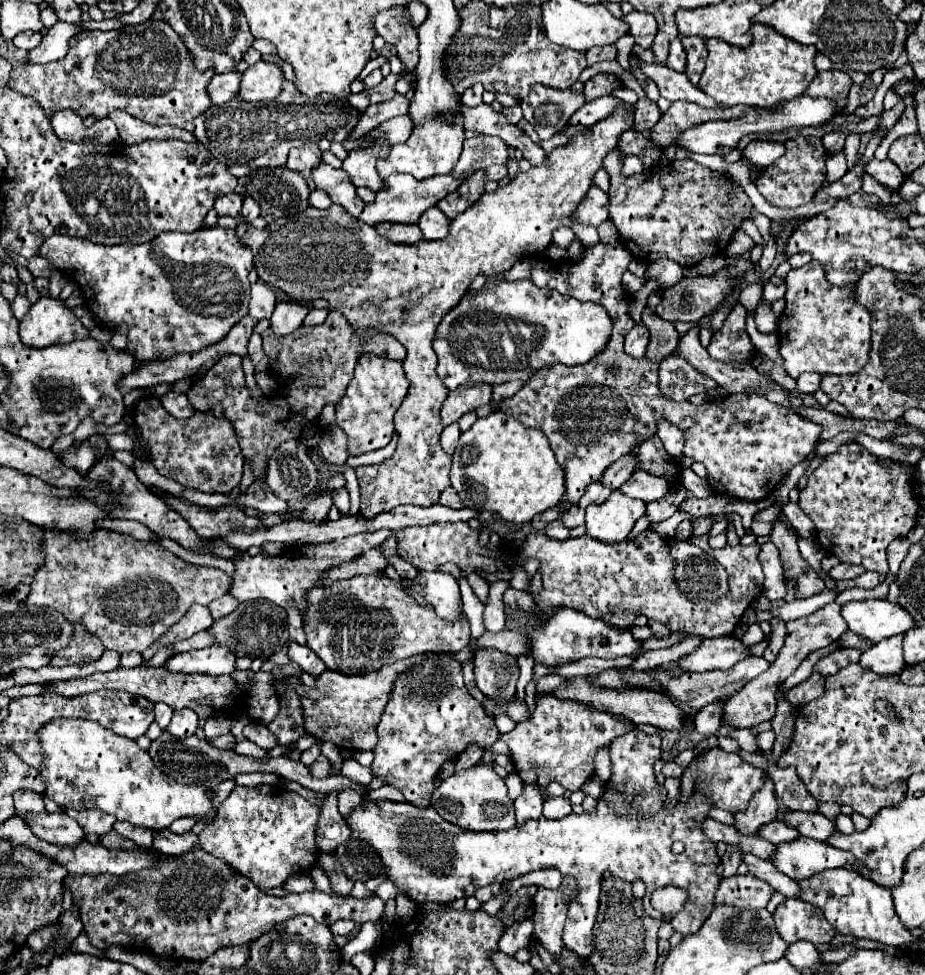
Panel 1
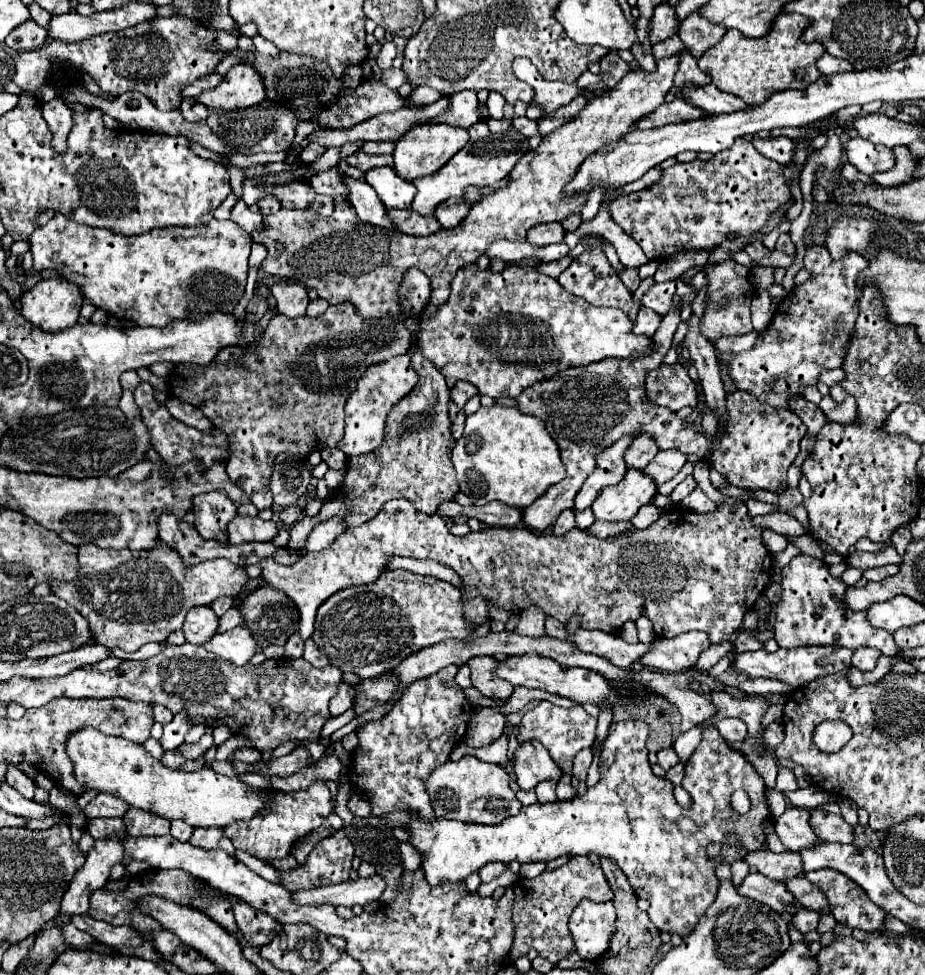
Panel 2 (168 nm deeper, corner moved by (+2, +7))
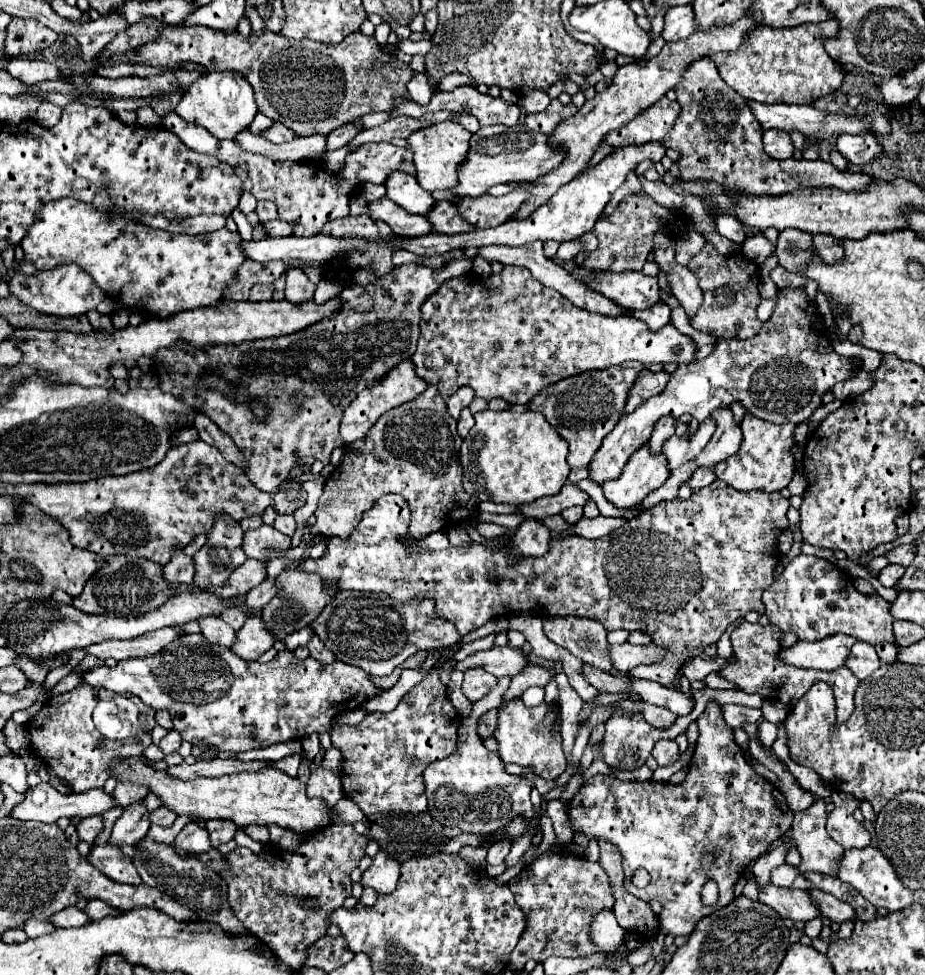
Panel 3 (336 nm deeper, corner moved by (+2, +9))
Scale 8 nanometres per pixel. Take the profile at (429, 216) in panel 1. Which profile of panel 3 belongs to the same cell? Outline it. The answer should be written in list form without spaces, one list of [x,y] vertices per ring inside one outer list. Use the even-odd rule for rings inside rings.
[[[511,191],[503,197],[463,197],[455,205],[459,215],[473,227],[493,227],[507,221],[517,211],[521,201],[525,201],[525,191]]]

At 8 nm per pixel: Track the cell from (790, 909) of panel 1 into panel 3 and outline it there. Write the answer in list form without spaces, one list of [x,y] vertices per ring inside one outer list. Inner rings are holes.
[[[769,883],[759,889],[759,901],[773,907],[781,917],[793,921],[811,921],[813,917],[819,917],[817,907],[801,889],[781,889]]]

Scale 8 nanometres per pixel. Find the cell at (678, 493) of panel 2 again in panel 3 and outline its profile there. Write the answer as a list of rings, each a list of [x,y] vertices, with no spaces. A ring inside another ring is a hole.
[[[699,467],[699,469],[691,475],[691,479],[687,481],[687,485],[691,487],[691,491],[699,491],[699,489],[707,487],[707,485],[713,483],[713,481],[715,481],[715,477],[713,477],[713,467]]]

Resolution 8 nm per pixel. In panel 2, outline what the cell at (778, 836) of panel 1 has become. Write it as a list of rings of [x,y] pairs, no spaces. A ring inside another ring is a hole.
[[[789,807],[781,817],[775,819],[775,833],[789,851],[801,851],[821,843],[821,839],[817,839],[815,831],[809,827],[809,817],[809,809]]]

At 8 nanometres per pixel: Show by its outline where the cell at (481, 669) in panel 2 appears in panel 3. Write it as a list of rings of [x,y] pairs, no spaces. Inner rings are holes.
[[[473,667],[473,669],[465,671],[461,689],[471,701],[477,701],[477,699],[485,697],[495,685],[497,685],[497,677],[493,677],[491,673],[485,673],[485,669],[481,669],[481,667]]]

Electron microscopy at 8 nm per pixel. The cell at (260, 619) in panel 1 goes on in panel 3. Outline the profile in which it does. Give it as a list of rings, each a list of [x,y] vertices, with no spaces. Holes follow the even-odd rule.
[[[285,569],[279,577],[277,577],[277,595],[263,607],[263,623],[267,625],[269,633],[275,639],[287,639],[293,631],[309,625],[325,607],[325,603],[329,603],[329,599],[333,597],[333,593],[325,593],[325,589],[321,589],[321,579],[319,577],[309,577],[309,573],[297,573],[293,569]]]

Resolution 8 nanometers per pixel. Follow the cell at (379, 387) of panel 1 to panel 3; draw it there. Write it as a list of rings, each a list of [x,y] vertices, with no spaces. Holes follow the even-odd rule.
[[[411,359],[401,361],[399,365],[395,365],[391,371],[387,371],[377,383],[373,383],[371,387],[363,389],[355,401],[349,405],[349,409],[345,409],[343,419],[341,419],[341,439],[345,445],[357,441],[357,439],[365,439],[365,435],[369,433],[369,429],[375,425],[375,421],[387,413],[393,407],[399,407],[405,401],[415,399],[419,393],[423,393],[427,389],[427,383],[415,373],[415,365]]]

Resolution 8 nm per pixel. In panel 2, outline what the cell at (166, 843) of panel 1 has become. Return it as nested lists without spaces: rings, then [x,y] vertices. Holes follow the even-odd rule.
[[[199,827],[193,831],[193,837],[189,843],[195,847],[203,847],[203,849],[223,849],[229,855],[235,853],[233,843],[223,835],[221,827],[207,827],[207,829]]]

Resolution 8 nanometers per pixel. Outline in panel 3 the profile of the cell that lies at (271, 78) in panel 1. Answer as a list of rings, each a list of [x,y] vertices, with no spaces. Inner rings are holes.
[[[213,71],[209,75],[199,77],[183,95],[179,105],[175,107],[175,113],[183,117],[185,121],[191,121],[195,125],[205,127],[213,137],[219,139],[233,139],[235,133],[249,127],[257,113],[255,103],[255,91],[249,85],[249,81],[235,71]]]

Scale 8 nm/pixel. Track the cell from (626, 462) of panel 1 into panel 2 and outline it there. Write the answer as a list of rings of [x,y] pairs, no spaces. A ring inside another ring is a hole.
[[[649,435],[635,437],[631,447],[625,453],[627,467],[645,469],[649,465],[649,461],[657,455],[657,451],[659,451],[659,447],[657,447],[657,443],[653,443],[653,439],[649,439]]]

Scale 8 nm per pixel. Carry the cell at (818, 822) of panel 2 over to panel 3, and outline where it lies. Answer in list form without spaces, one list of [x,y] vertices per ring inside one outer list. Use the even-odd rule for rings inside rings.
[[[834,791],[831,795],[831,801],[835,809],[827,817],[827,833],[833,841],[843,845],[843,849],[853,849],[853,847],[865,847],[871,845],[871,835],[853,817],[853,811],[859,807],[859,801],[841,791]]]

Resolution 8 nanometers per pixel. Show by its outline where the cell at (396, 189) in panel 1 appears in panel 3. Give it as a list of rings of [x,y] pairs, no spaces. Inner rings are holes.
[[[523,125],[481,127],[477,133],[471,135],[467,159],[457,169],[459,183],[451,187],[451,193],[453,197],[481,197],[499,183],[535,181],[537,177],[555,169],[563,161],[563,155],[563,149],[549,147],[549,135],[537,133]]]

